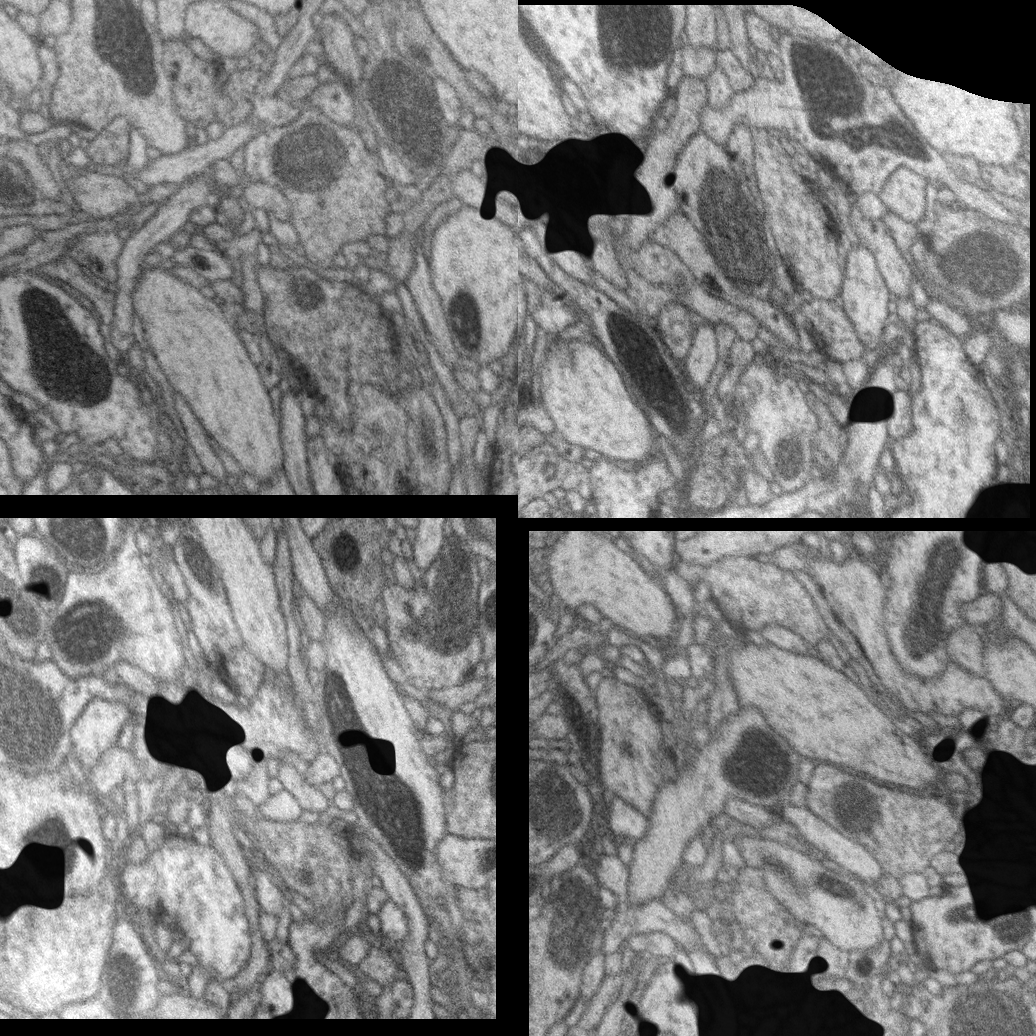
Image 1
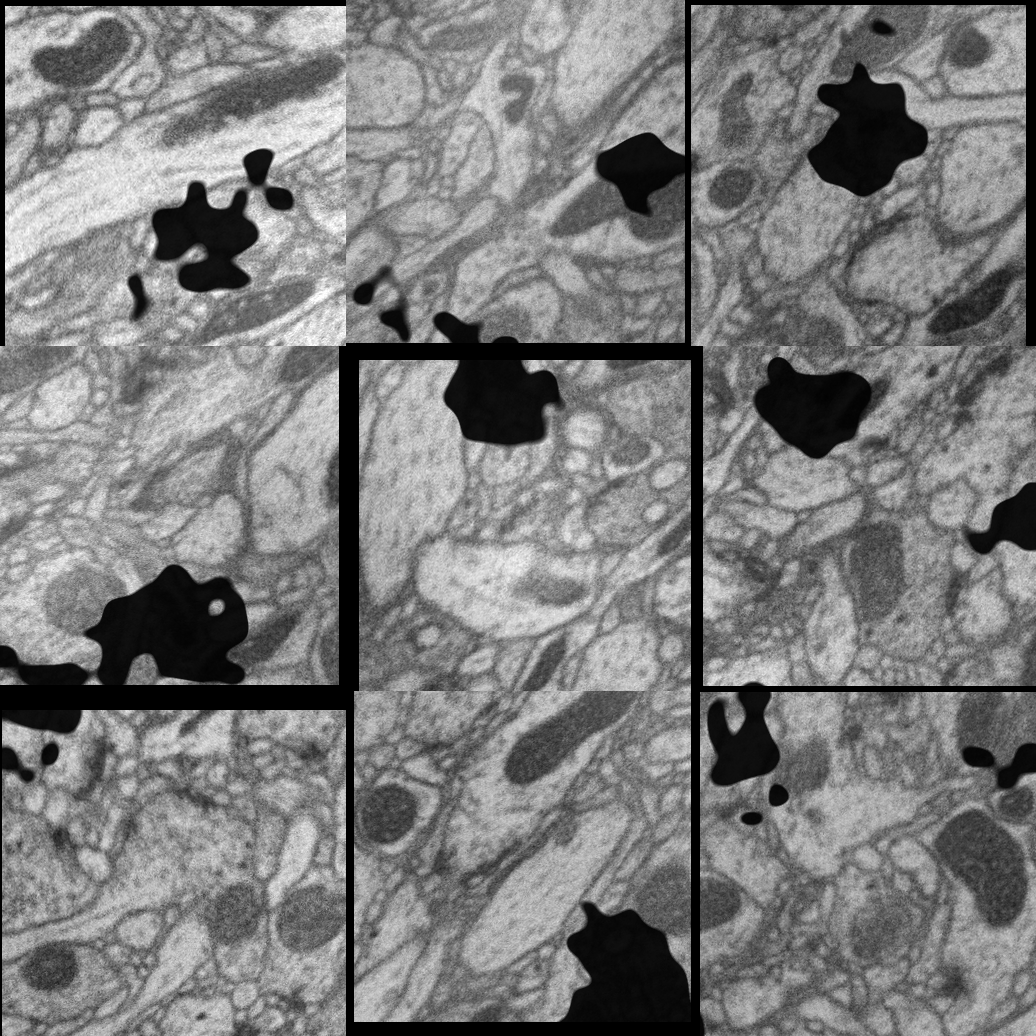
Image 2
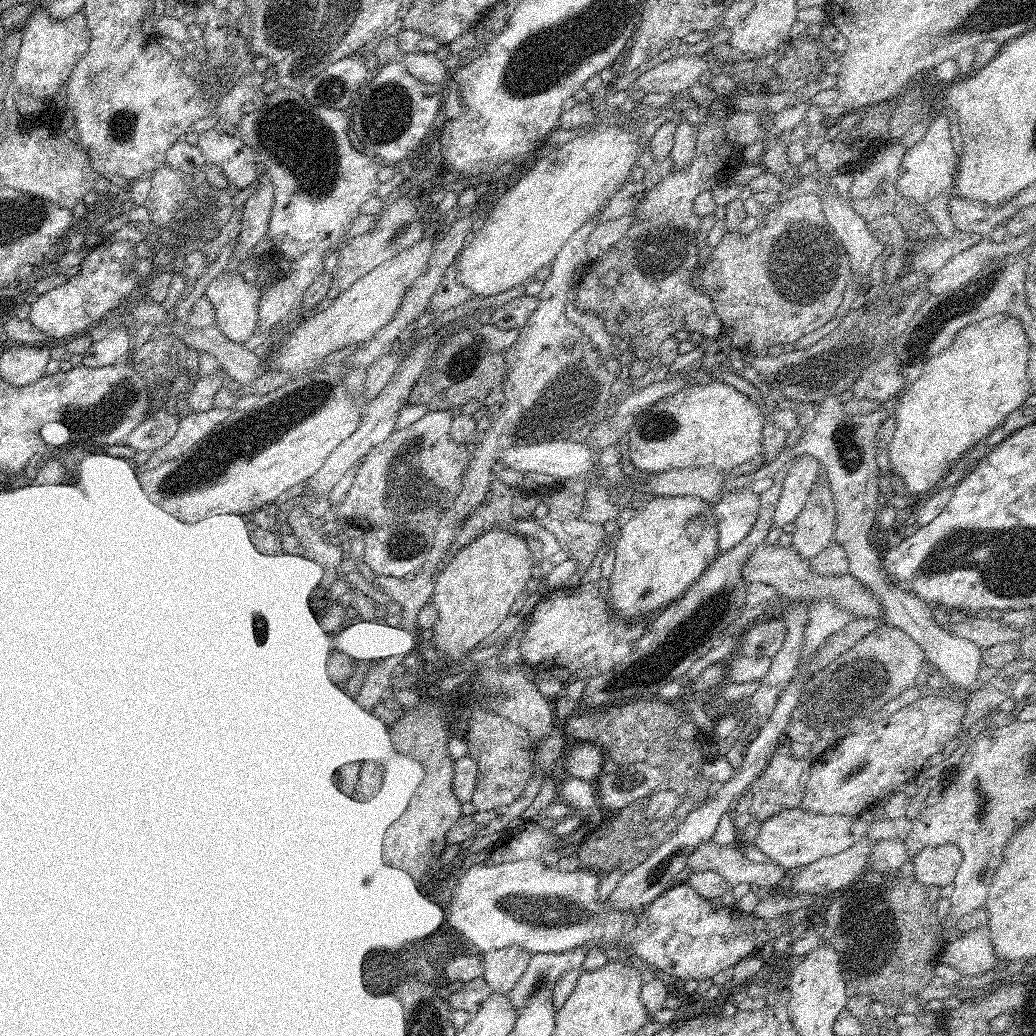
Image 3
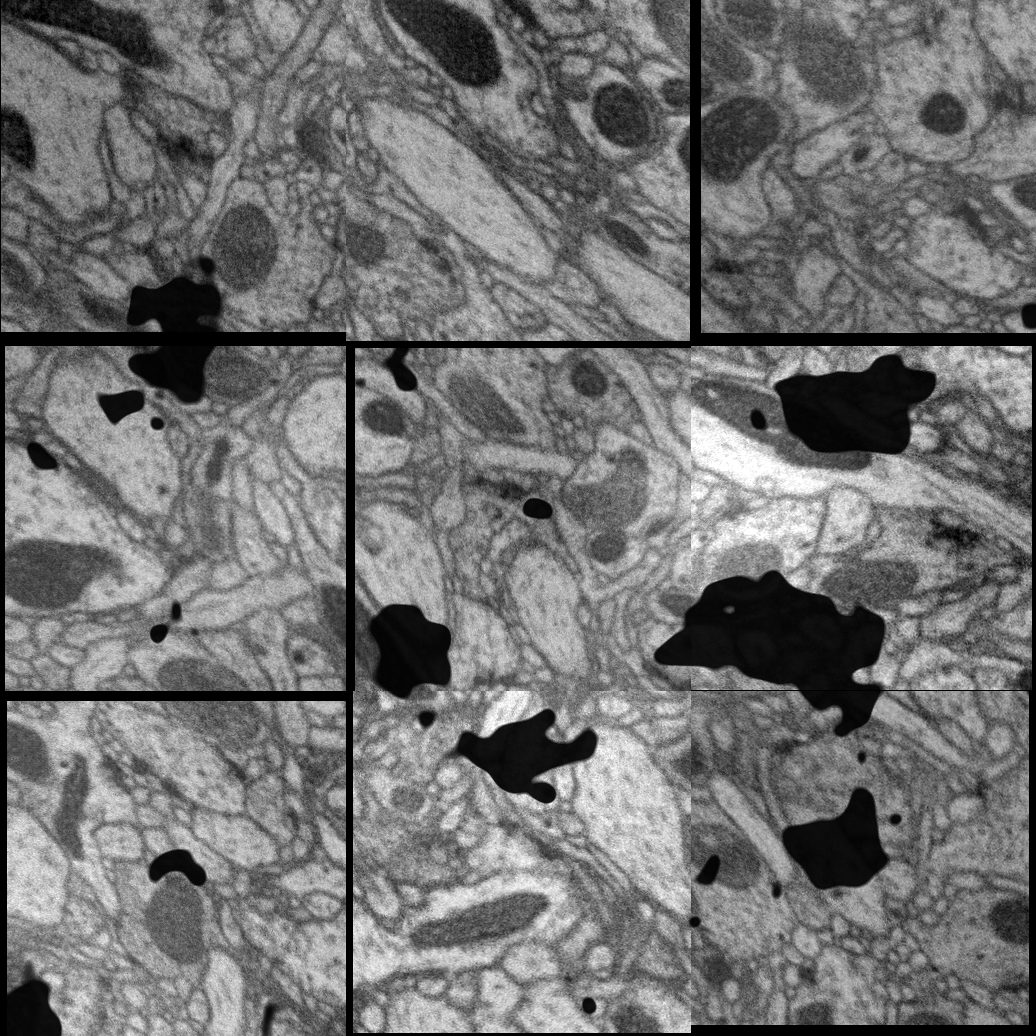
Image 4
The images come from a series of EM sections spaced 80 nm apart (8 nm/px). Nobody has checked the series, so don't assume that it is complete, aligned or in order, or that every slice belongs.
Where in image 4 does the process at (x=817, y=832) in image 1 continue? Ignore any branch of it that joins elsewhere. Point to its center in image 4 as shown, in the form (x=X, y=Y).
(x=756, y=830)

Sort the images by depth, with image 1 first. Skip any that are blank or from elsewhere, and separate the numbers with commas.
1, 4, 3, 2

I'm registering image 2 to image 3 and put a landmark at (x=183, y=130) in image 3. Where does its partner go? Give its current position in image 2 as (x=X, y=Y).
(x=871, y=836)

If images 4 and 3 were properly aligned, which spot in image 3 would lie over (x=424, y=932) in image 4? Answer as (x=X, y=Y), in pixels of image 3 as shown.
(x=602, y=912)

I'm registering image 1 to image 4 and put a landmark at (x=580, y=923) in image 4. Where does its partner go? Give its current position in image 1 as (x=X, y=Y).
(x=938, y=691)

